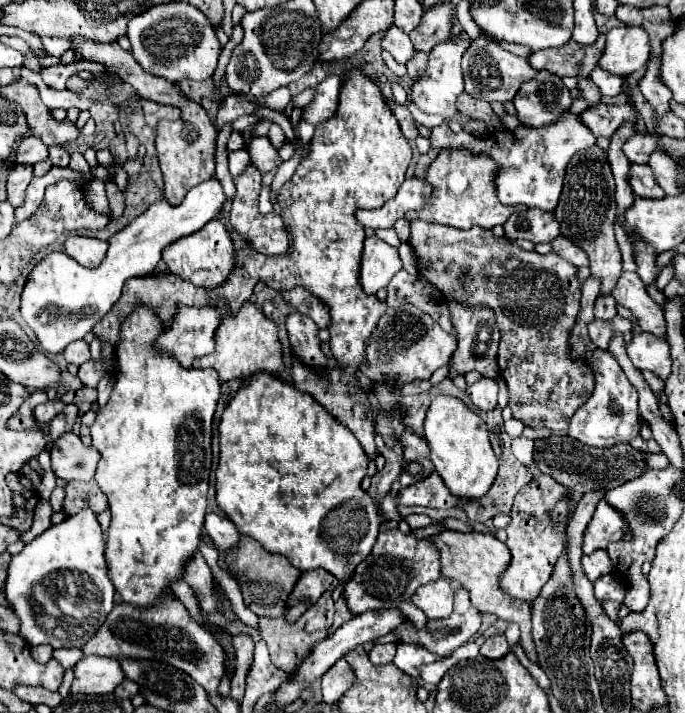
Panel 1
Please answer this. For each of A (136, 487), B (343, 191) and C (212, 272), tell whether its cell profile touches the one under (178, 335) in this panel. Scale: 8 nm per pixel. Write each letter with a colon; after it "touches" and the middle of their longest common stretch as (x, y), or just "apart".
A: touches (169, 351)
B: touches (187, 305)
C: apart

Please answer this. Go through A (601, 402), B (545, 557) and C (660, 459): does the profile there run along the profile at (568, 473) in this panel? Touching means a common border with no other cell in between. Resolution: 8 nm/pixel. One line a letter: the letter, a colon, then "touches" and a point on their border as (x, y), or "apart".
A: touches (593, 446)
B: touches (559, 482)
C: touches (645, 462)

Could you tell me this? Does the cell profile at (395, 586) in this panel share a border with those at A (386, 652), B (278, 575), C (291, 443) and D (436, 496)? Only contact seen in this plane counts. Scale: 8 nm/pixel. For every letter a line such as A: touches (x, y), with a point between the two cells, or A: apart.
A: apart
B: apart
C: touches (364, 558)
D: apart

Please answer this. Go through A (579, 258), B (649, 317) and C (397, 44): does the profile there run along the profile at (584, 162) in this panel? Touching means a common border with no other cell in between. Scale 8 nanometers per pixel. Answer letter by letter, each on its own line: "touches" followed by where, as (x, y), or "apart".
A: touches (577, 245)
B: touches (616, 282)
C: apart

